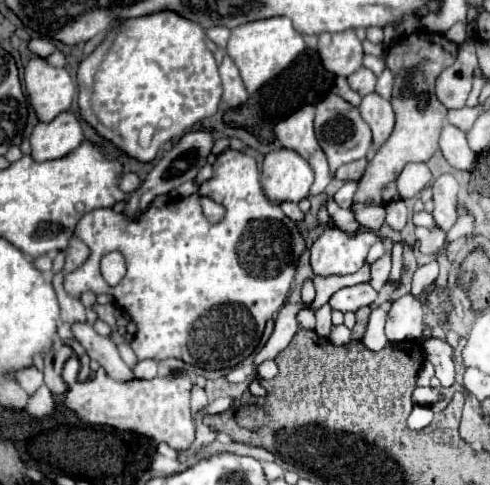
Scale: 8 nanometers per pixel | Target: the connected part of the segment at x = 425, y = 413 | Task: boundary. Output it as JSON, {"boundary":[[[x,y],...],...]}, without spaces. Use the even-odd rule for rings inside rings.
{"boundary":[[[414,405],[412,413],[410,413],[410,417],[408,417],[408,427],[410,427],[410,429],[416,429],[416,431],[418,431],[418,429],[424,429],[426,425],[430,425],[432,417],[434,417],[432,407]]]}

